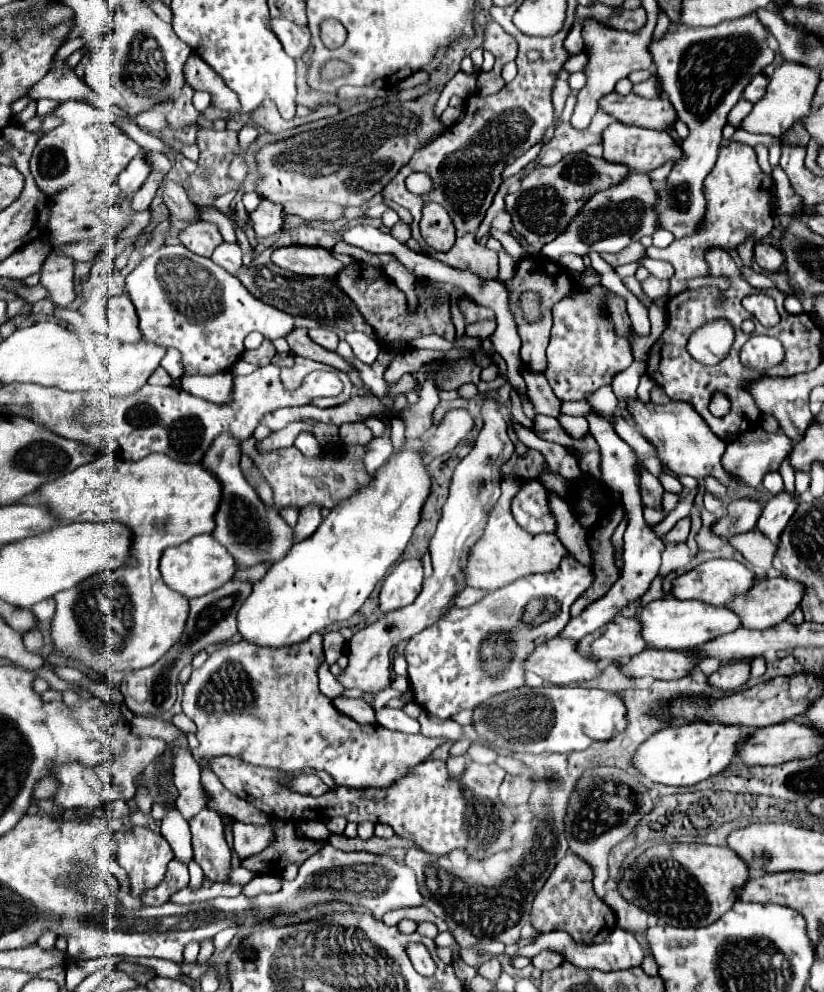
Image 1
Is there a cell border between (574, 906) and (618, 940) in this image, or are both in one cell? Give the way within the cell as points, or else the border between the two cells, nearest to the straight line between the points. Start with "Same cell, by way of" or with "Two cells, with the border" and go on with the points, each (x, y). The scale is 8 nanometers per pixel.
Two cells, with the border (537, 934), (563, 931), (570, 934), (576, 943), (593, 945), (596, 943), (602, 944), (607, 939), (607, 936), (617, 927)

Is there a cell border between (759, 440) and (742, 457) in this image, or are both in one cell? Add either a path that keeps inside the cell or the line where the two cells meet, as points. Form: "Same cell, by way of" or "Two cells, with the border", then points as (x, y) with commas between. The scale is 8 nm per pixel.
Same cell, by way of (750, 451)

